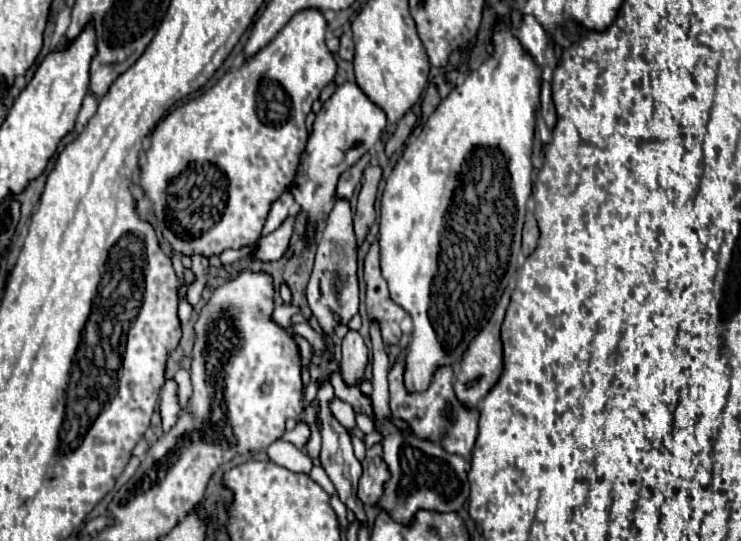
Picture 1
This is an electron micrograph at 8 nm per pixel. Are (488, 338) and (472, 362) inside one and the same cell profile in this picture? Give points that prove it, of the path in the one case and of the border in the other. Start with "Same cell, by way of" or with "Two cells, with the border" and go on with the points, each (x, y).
Same cell, by way of (479, 350)

